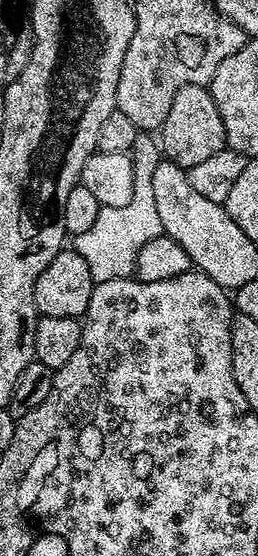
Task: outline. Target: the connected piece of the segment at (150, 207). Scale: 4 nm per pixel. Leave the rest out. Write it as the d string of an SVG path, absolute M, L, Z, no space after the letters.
M141 132L135 138L133 200L121 208L102 207L93 228L89 228L89 232L74 235L73 248L85 256L85 264L89 264L89 272L96 283L132 277L141 248L163 233L161 216L157 216L157 200L153 200L153 168L157 168L161 161L161 146L156 139L154 142L151 138L154 137L147 132Z

